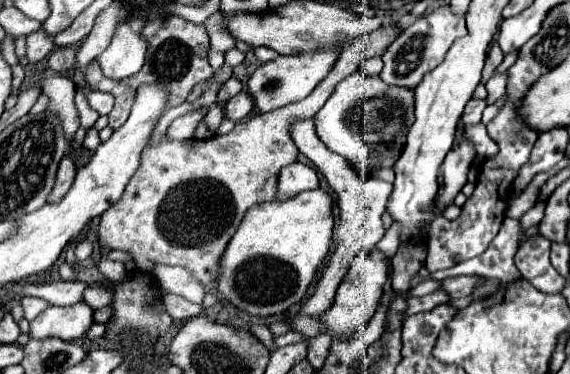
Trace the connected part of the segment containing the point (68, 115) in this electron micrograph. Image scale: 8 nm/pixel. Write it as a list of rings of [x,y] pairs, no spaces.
[[[64,76],[47,78],[41,82],[41,90],[50,99],[46,111],[54,113],[62,121],[64,135],[68,141],[72,141],[74,133],[80,127],[78,111],[74,105],[75,83]]]

